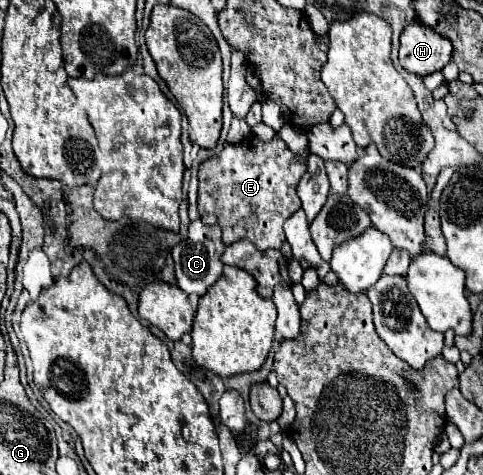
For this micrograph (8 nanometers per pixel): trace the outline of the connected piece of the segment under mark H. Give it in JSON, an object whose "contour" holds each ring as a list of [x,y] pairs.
{"contour":[[[411,21],[401,33],[399,61],[401,67],[415,75],[429,75],[441,71],[451,59],[453,45],[435,29],[425,27],[421,21]]]}

